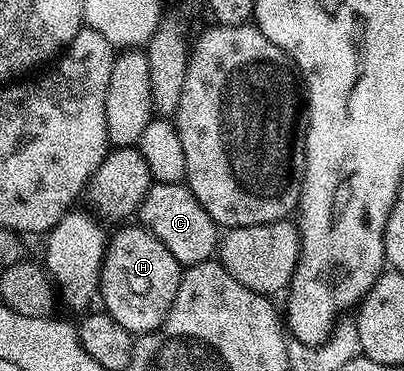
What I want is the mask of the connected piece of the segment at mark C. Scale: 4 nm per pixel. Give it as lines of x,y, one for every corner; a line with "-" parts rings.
152,183
150,190
148,190
141,202
137,220
142,227
153,234
153,238
157,238
157,242
161,242
161,246
165,246
165,250
169,250
169,254
173,254
173,258
177,258
180,266
200,264
216,255
221,239
220,229
213,222
213,218
209,218
205,206
201,206
201,202
197,202
197,198
191,192
191,189
187,187
186,183

